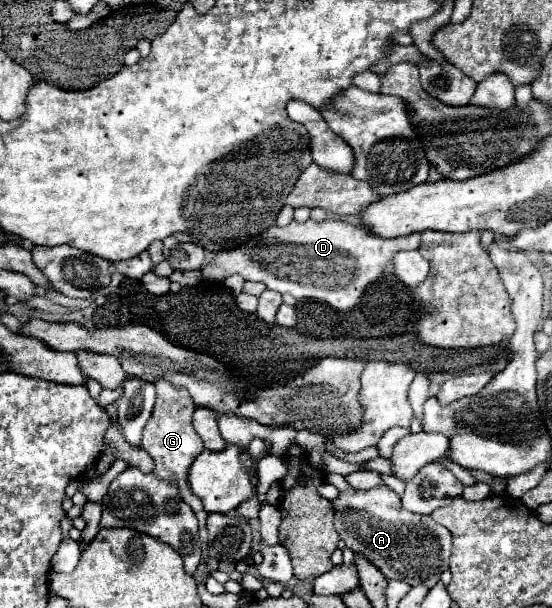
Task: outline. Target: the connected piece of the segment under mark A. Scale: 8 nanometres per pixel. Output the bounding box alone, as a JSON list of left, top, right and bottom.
[332,485,452,587]

